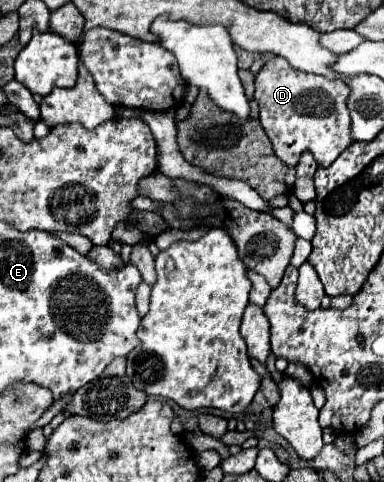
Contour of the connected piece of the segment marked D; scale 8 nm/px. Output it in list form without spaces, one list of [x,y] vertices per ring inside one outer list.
[[[279,56],[269,60],[255,78],[255,100],[275,156],[287,166],[297,166],[301,154],[309,150],[321,168],[329,168],[341,150],[353,142],[347,108],[349,92],[347,84],[339,78],[299,72]]]

